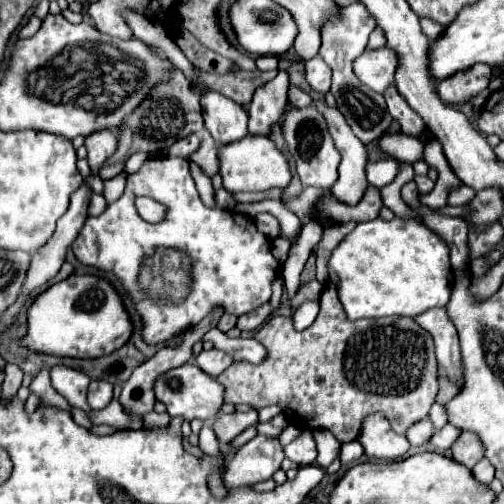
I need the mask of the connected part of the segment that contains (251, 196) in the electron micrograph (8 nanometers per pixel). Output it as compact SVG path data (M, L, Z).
M233 193L233 199L239 203L249 203L263 199L279 199L279 193Z

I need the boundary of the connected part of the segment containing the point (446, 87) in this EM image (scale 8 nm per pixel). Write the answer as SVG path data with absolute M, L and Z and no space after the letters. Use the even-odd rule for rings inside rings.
M479 63L465 71L457 71L451 77L441 79L441 83L437 85L437 93L447 105L463 105L467 103L467 99L475 97L489 85L491 75L493 67Z

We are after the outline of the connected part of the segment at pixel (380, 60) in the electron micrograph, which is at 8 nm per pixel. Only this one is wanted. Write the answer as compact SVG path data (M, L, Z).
M389 47L375 49L375 51L365 51L353 63L355 75L369 89L373 89L377 93L385 93L385 89L395 83L397 67L399 67L399 57Z

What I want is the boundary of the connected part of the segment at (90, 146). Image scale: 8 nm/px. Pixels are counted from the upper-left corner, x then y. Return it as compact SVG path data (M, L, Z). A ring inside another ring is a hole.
M103 129L99 133L93 133L91 137L85 139L85 147L89 151L87 159L91 165L89 177L95 177L99 173L99 169L103 167L103 163L107 161L107 157L111 157L117 151L117 133L111 129Z

